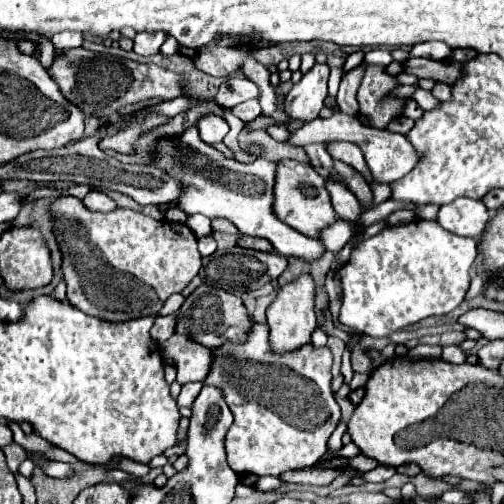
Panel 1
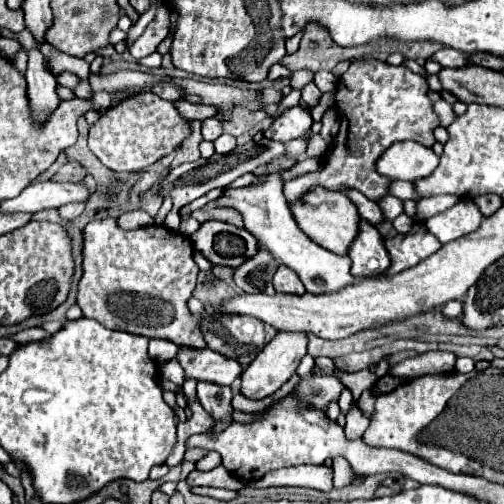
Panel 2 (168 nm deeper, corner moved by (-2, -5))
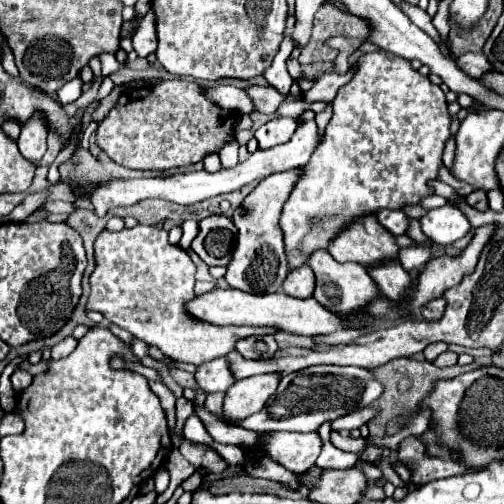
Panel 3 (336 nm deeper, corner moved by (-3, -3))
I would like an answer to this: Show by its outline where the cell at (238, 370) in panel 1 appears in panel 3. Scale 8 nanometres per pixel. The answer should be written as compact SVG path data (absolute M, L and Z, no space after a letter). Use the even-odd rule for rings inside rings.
M318 431L312 433L262 433L260 439L250 447L250 459L260 461L262 457L270 457L280 463L288 471L300 475L308 471L322 451L322 439Z

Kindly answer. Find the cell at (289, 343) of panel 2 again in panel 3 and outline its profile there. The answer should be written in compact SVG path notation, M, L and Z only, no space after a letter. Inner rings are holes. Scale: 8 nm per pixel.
M266 373L266 375L254 375L236 381L226 391L224 417L238 423L248 415L258 413L264 407L264 403L276 393L280 379L282 379L280 373Z

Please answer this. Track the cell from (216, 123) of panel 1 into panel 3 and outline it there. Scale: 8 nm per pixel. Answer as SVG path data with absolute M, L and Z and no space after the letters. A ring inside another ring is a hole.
M236 139L226 141L218 155L222 159L222 167L234 167L238 163L238 141Z

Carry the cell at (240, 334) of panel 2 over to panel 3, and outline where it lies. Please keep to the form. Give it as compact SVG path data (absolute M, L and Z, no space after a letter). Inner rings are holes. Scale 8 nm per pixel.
M260 335L260 337L246 337L236 341L236 351L244 355L246 359L268 359L276 353L278 345L272 335Z

